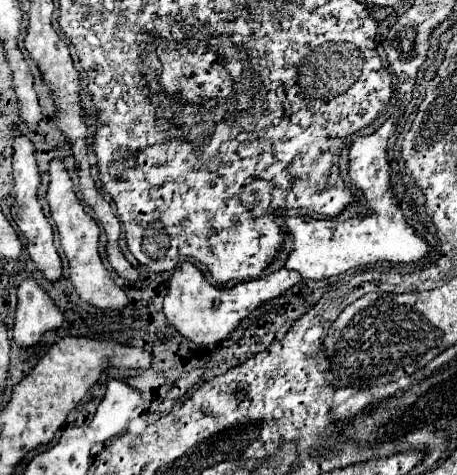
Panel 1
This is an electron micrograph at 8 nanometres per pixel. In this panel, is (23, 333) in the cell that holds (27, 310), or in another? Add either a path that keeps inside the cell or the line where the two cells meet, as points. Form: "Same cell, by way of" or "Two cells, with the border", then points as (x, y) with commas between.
Same cell, by way of (29, 321)

